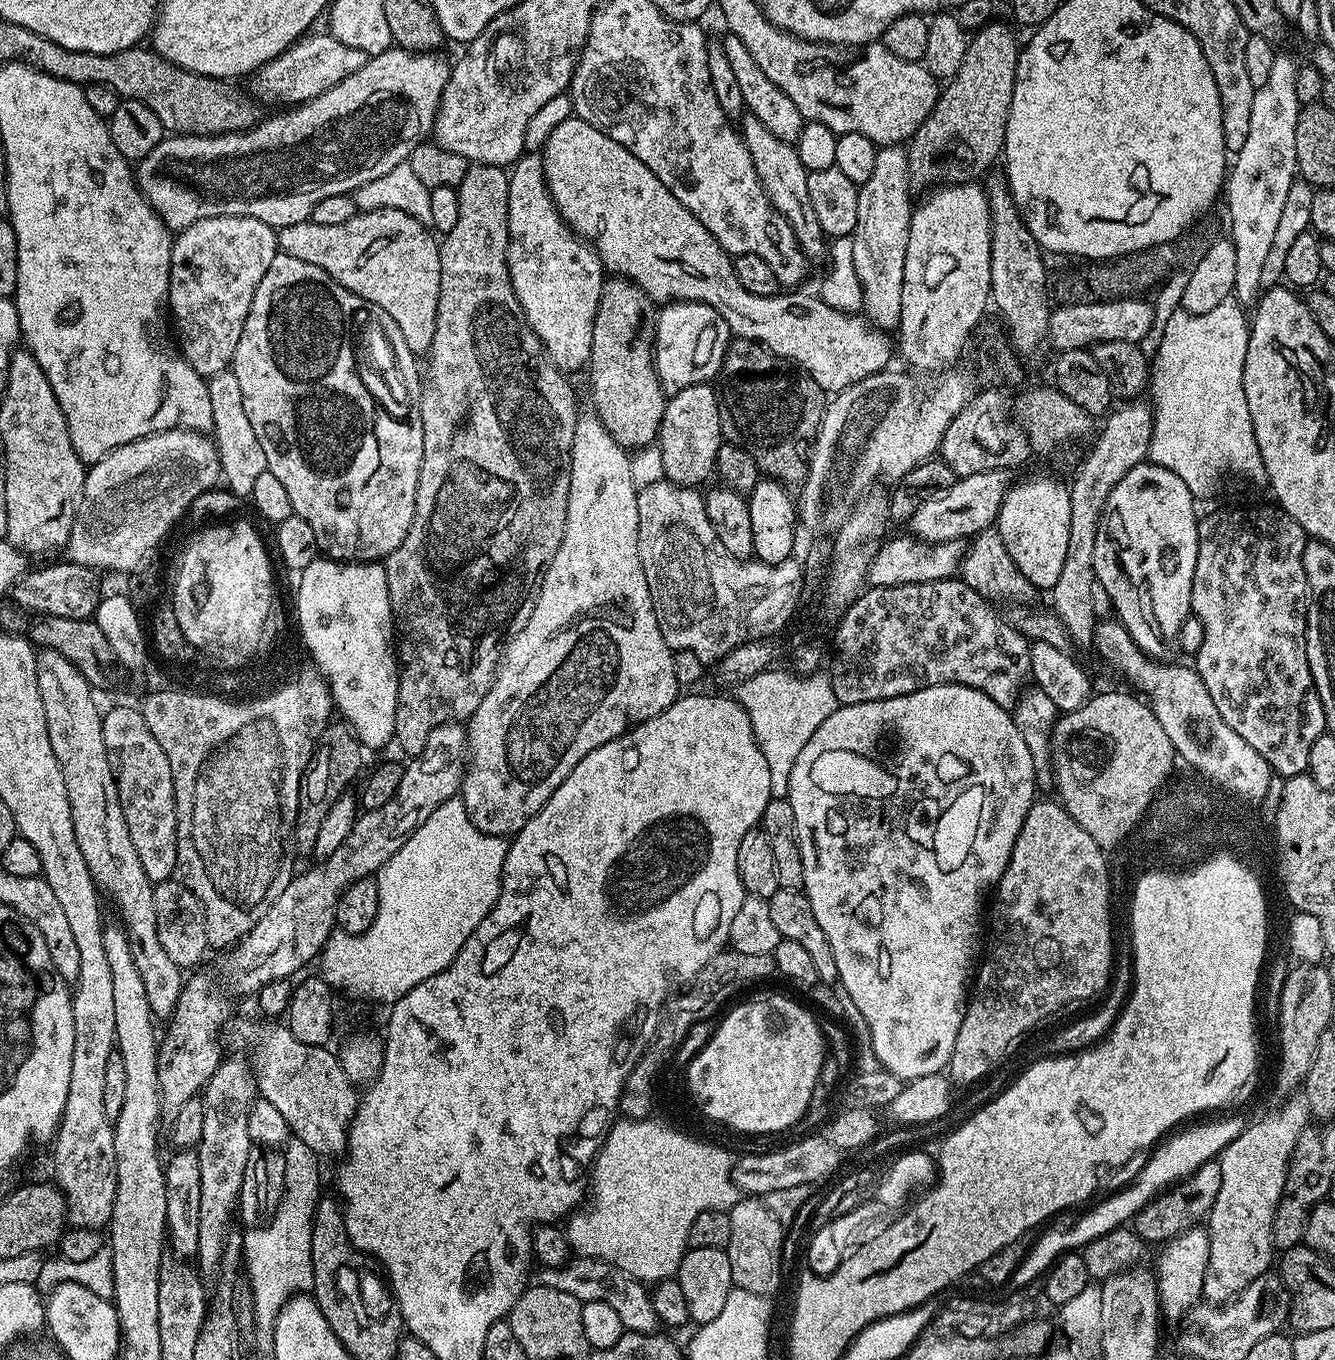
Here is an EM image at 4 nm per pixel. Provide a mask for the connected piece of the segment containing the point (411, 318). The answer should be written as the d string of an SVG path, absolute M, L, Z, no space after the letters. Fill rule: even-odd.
M393 208L360 210L346 222L338 222L338 226L318 226L309 218L279 229L276 247L285 256L326 270L334 282L366 298L366 302L382 306L398 322L398 330L402 330L402 338L406 338L406 346L412 352L423 354L431 349L438 318L442 262L437 237L421 220Z

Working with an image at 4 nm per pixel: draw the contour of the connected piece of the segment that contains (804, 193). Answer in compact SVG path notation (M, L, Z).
M745 114L738 121L739 131L744 137L746 150L750 150L750 158L754 162L754 170L758 170L758 178L762 182L762 190L766 190L766 198L790 222L794 230L794 238L805 256L822 257L826 252L826 237L822 226L818 226L818 217L814 215L814 205L810 203L810 189L806 186L808 171L802 166L802 158L798 158L795 144L778 138L771 130L766 130L763 122L758 122L751 114Z

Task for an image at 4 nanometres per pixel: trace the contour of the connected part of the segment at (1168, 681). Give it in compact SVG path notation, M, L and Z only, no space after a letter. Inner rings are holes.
M1104 618L1097 623L1092 635L1091 647L1097 648L1101 658L1118 675L1125 676L1133 684L1131 687L1141 697L1146 698L1146 703L1151 708L1154 718L1158 718L1162 730L1166 730L1166 738L1170 738L1172 749L1175 750L1177 757L1181 761L1185 760L1193 768L1193 773L1199 774L1205 781L1213 780L1217 784L1215 787L1229 797L1232 795L1240 800L1257 800L1257 802L1264 800L1268 786L1274 777L1272 768L1266 762L1266 758L1262 758L1262 754L1258 754L1258 750L1250 746L1250 742L1245 742L1238 734L1234 734L1234 730L1230 730L1226 718L1218 714L1218 706L1214 706L1214 698L1210 698L1210 690L1206 690L1206 682L1202 682L1195 667L1183 668L1180 664L1161 662L1147 656L1134 642L1134 638L1130 638L1126 626L1115 618Z

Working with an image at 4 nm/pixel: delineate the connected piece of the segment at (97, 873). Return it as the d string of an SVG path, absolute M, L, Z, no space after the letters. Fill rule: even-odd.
M40 648L37 651L36 673L38 694L42 694L42 711L46 713L46 734L50 734L50 747L54 750L54 758L58 758L58 766L62 766L62 778L66 778L66 794L70 798L70 810L74 818L74 838L78 838L82 858L86 858L86 866L90 866L90 874L97 889L106 897L107 903L109 900L116 907L116 912L120 915L119 923L128 934L130 950L134 954L134 964L138 966L138 974L142 974L142 982L146 986L146 998L150 998L153 1017L171 1017L176 1009L180 992L184 989L186 976L182 968L166 954L159 942L154 908L154 886L150 878L146 878L146 870L142 870L138 850L134 850L130 830L126 830L126 818L122 818L122 802L118 798L114 774L106 754L106 742L102 738L102 708L96 705L97 693L88 679L78 670L78 666L74 666L70 658L58 654L58 650Z

